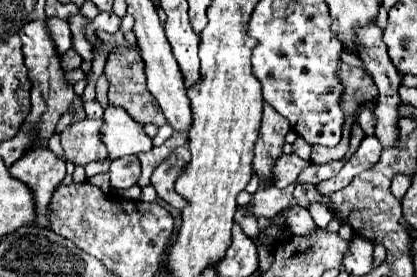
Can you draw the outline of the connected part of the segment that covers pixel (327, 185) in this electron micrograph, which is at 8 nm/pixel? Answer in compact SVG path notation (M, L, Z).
M366 136L362 140L360 148L348 158L348 162L344 164L340 174L336 174L334 178L328 178L326 182L316 184L316 190L320 194L324 194L324 196L330 196L336 190L342 190L344 186L348 186L352 182L354 176L358 176L360 172L372 168L378 162L378 158L380 158L380 152L382 152L382 146L380 146L378 138L376 136Z

